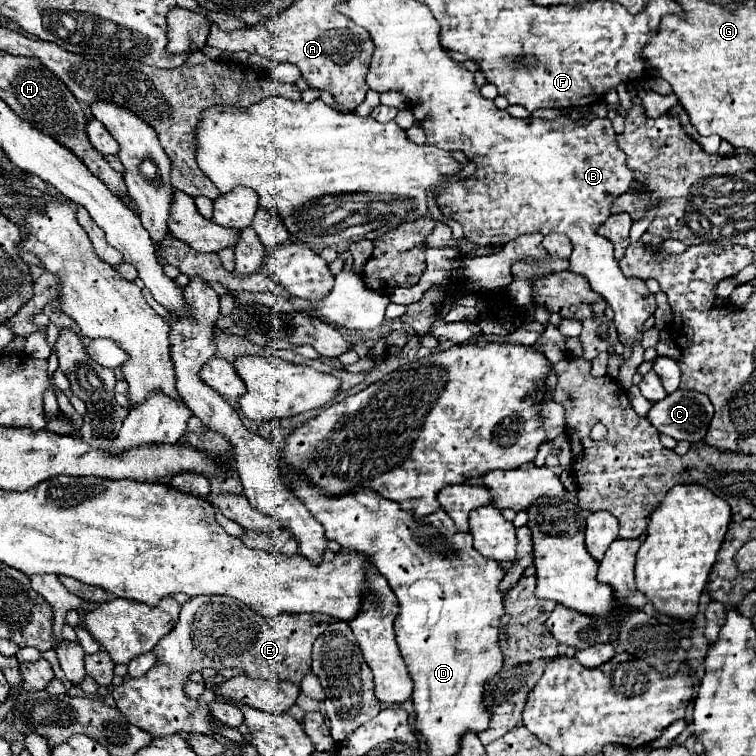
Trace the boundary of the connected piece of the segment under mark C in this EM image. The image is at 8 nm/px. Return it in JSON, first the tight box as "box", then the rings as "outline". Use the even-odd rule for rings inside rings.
{"box":[648,390,714,442],"outline":[[[676,390],[664,400],[654,402],[648,412],[648,422],[674,440],[700,442],[706,436],[714,414],[710,398],[696,390]]]}

